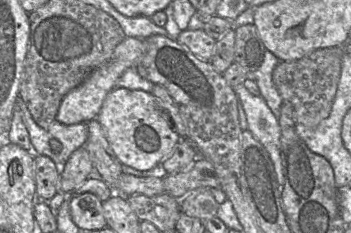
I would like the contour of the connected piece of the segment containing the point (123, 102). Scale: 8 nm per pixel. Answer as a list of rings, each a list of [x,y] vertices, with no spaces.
[[[114,87],[105,97],[96,119],[120,163],[139,171],[160,166],[181,139],[157,99],[143,90]]]

